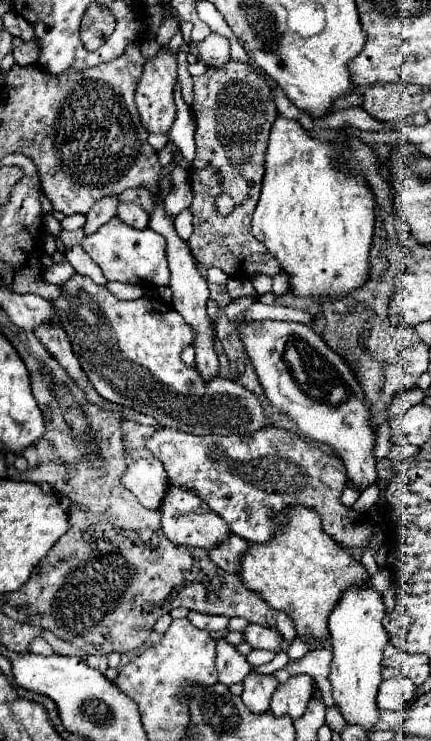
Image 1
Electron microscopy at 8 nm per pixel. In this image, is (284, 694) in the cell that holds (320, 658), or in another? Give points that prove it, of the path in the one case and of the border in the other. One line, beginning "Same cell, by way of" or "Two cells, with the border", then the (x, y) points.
Two cells, with the border (279, 683), (285, 683), (293, 675), (307, 674), (313, 678), (315, 695)

